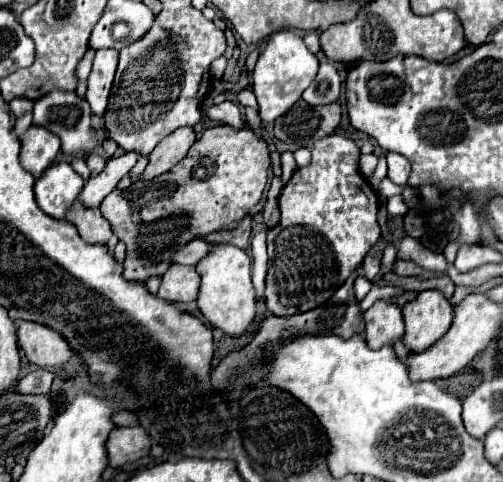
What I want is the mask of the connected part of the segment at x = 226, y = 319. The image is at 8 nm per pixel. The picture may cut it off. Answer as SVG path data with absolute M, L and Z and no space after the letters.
M214 244L210 248L210 254L196 264L196 270L200 274L200 290L196 298L198 310L212 326L232 336L246 332L256 316L256 298L250 280L250 268L252 260L248 254L234 244Z

